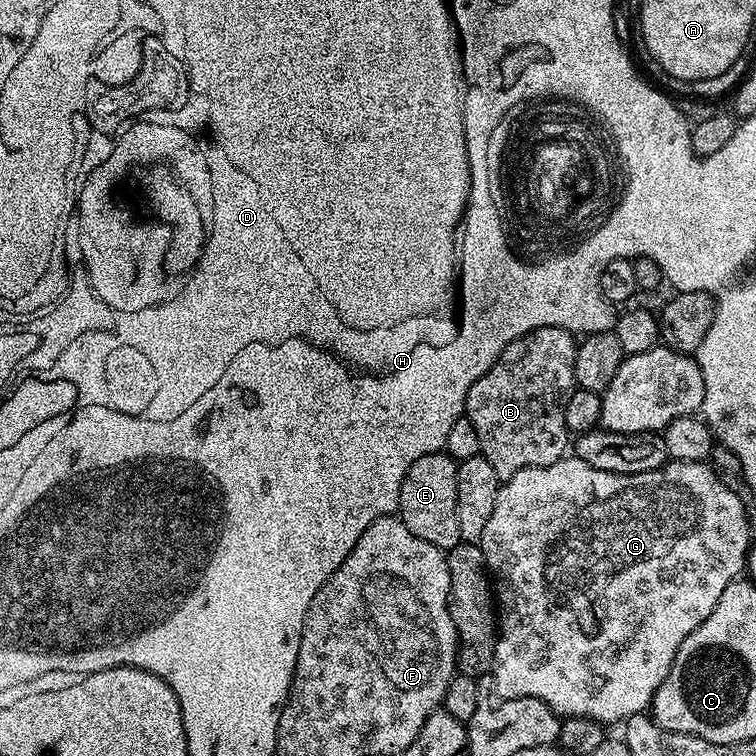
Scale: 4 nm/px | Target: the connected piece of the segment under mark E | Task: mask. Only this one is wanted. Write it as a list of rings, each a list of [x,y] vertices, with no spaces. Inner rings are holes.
[[[443,450],[422,454],[422,458],[418,458],[410,470],[406,470],[406,478],[402,478],[398,518],[406,530],[410,530],[410,534],[418,534],[422,542],[430,542],[442,550],[462,543],[456,505],[456,465],[457,461]]]

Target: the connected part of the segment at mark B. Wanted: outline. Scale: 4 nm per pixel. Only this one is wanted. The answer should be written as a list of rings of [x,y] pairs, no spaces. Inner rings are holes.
[[[535,328],[522,338],[510,342],[510,346],[502,350],[498,362],[494,362],[494,366],[470,386],[464,403],[464,415],[470,422],[474,422],[480,455],[486,458],[486,462],[490,462],[490,466],[494,466],[501,478],[518,474],[518,470],[530,466],[550,466],[550,462],[564,459],[569,451],[566,402],[576,388],[574,358],[577,343],[577,337],[564,328]]]

